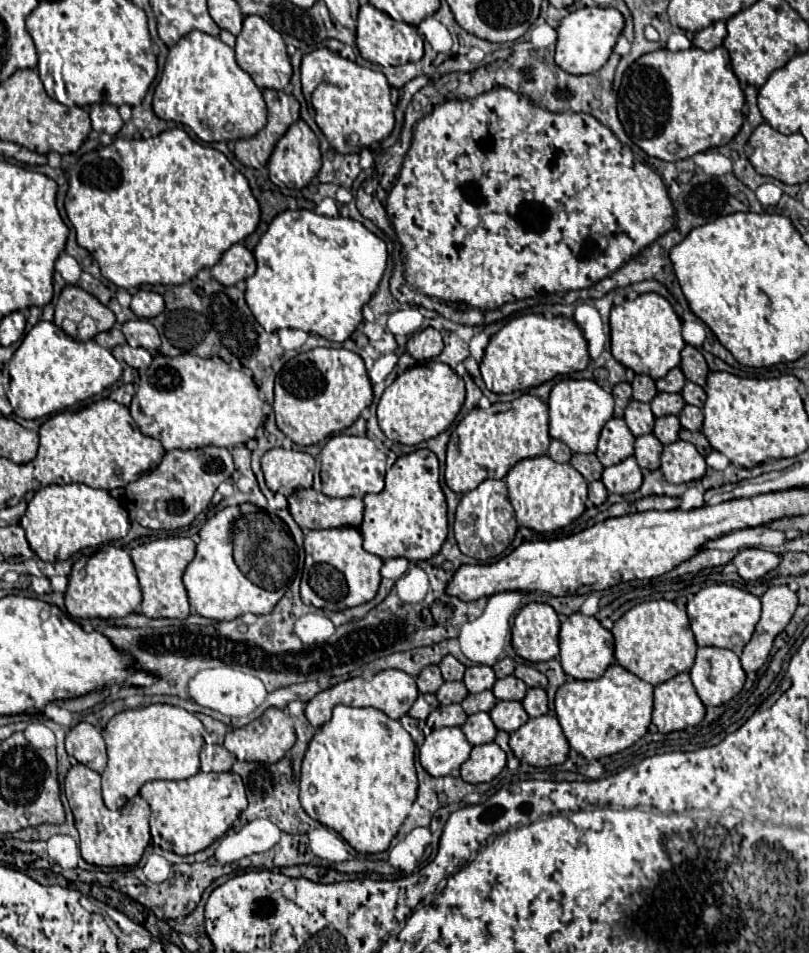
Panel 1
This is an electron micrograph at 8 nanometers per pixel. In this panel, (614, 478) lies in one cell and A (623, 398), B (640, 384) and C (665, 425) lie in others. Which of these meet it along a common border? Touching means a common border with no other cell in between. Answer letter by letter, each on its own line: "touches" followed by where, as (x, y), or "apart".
A: apart
B: apart
C: apart

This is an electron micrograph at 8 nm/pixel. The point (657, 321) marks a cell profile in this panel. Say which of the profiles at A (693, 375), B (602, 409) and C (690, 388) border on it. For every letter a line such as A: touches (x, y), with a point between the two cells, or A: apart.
A: touches (680, 354)
B: apart
C: apart

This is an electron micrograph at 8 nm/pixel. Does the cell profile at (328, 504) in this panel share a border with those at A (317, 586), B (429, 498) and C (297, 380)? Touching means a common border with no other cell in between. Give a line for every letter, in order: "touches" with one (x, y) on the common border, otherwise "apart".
A: touches (332, 528)
B: touches (363, 512)
C: apart

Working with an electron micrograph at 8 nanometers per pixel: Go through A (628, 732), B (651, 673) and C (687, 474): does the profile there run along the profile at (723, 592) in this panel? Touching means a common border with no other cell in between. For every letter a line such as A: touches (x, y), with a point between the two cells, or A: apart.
A: apart
B: touches (690, 627)
C: apart

